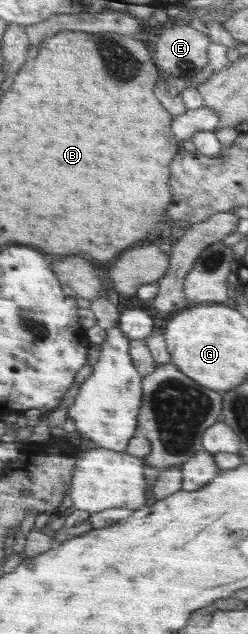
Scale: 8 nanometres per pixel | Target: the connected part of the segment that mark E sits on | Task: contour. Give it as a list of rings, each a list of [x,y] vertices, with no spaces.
[[[177,22],[163,26],[151,60],[162,74],[194,81],[208,66],[206,50],[211,45],[208,34],[192,28],[189,23]]]

